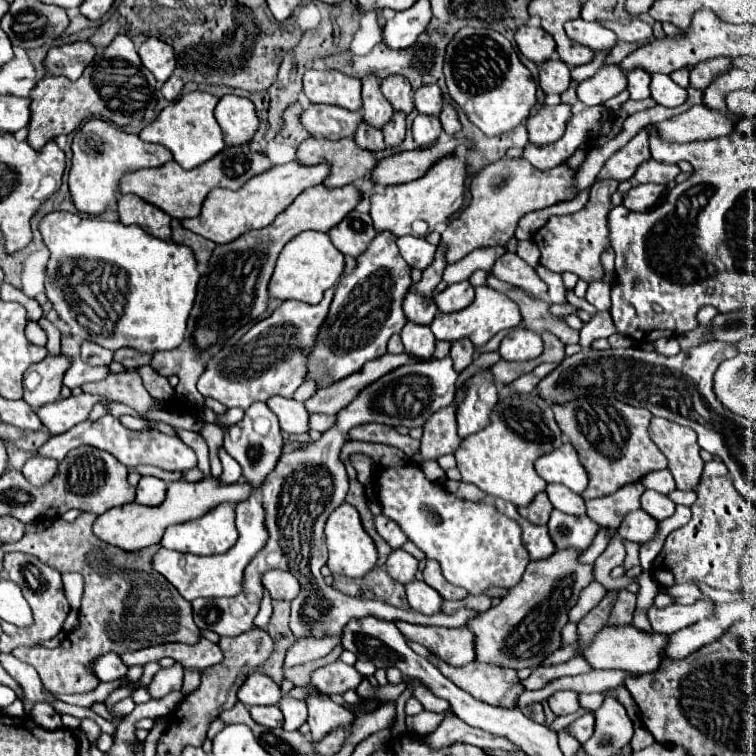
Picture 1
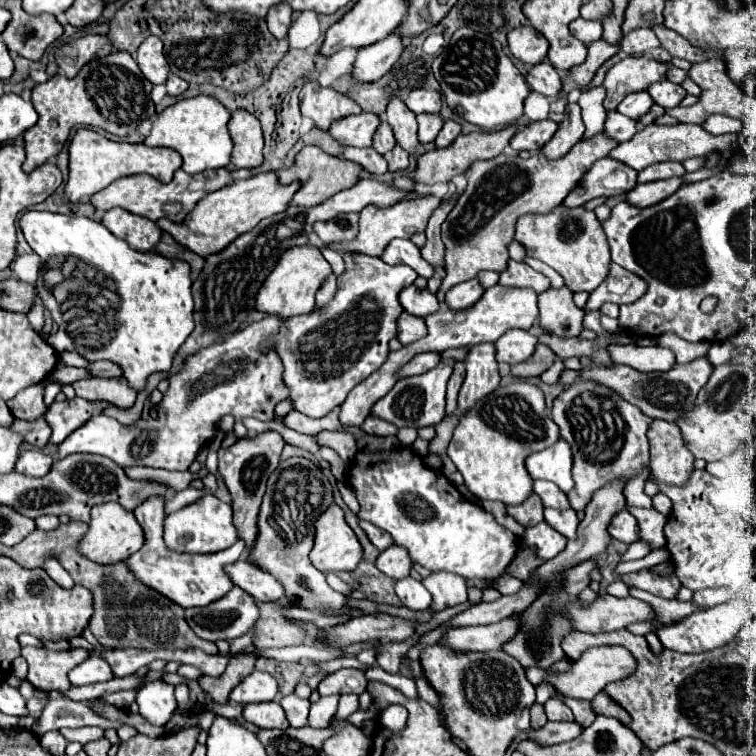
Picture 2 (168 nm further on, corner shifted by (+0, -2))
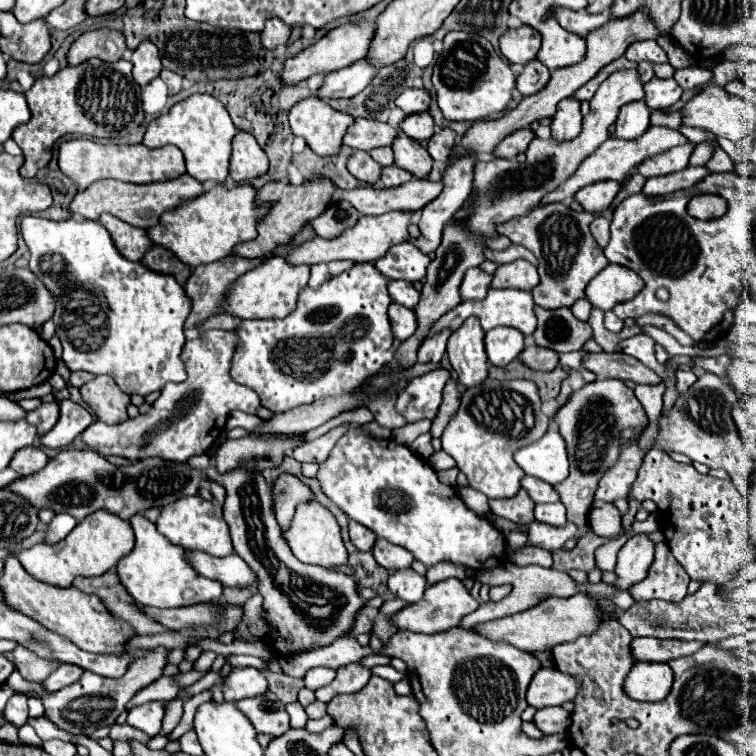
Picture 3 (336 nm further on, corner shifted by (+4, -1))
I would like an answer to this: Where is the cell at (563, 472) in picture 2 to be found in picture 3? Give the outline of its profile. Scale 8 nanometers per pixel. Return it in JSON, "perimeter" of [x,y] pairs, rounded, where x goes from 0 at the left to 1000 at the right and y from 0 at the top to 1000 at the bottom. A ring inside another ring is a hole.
{"perimeter":[[[733,561],[714,582],[688,593],[680,601],[680,608],[696,627],[709,630],[730,643],[751,630],[749,585]]]}

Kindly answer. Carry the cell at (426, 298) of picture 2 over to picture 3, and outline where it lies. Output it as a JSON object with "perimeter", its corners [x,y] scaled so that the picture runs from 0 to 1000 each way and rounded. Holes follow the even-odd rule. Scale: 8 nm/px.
{"perimeter":[[[516,370],[513,373],[513,386],[516,386],[521,399],[526,399],[532,405],[540,405],[540,407],[548,407],[556,397],[556,389],[550,386],[545,373],[540,373],[540,370]]]}

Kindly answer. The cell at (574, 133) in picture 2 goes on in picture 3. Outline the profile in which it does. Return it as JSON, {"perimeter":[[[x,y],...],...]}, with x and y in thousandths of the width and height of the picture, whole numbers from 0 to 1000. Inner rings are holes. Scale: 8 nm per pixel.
{"perimeter":[[[746,130],[738,138],[735,151],[730,153],[730,183],[738,188],[757,185],[770,172],[770,151],[767,151],[767,132],[762,130]]]}

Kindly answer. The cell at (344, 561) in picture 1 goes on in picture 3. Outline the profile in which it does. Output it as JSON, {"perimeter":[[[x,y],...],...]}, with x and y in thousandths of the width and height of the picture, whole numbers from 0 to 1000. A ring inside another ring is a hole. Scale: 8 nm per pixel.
{"perimeter":[[[415,661],[392,669],[392,680],[386,685],[386,693],[381,701],[373,704],[373,709],[378,712],[386,733],[402,746],[444,751],[444,749],[452,749],[460,743],[460,730],[455,725],[455,717],[450,709],[450,696],[447,696],[444,685],[426,667],[421,667]]]}

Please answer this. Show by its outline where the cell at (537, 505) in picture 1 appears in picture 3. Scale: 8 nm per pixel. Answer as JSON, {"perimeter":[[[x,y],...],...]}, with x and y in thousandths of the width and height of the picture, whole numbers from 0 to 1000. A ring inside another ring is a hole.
{"perimeter":[[[688,648],[683,656],[669,661],[648,661],[648,675],[653,683],[672,685],[683,693],[701,693],[706,690],[706,664],[698,659],[693,648]]]}

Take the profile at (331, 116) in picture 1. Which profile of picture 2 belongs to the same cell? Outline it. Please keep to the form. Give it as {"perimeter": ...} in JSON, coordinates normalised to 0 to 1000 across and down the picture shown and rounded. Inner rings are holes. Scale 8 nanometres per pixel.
{"perimeter":[[[476,149],[476,152],[460,152],[455,157],[444,157],[434,176],[450,189],[450,192],[466,192],[466,194],[487,194],[492,192],[492,179],[500,168],[503,157],[492,149]]]}

